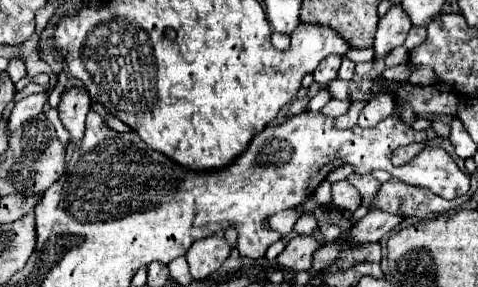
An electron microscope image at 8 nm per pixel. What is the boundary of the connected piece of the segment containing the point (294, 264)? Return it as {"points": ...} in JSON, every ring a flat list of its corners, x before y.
{"points":[[296,235,294,239,288,241,284,253,278,255,276,263,284,265,288,269,300,269,300,271,308,271,312,269,312,259,314,253,320,249,322,245,318,243,316,237,312,235]]}

